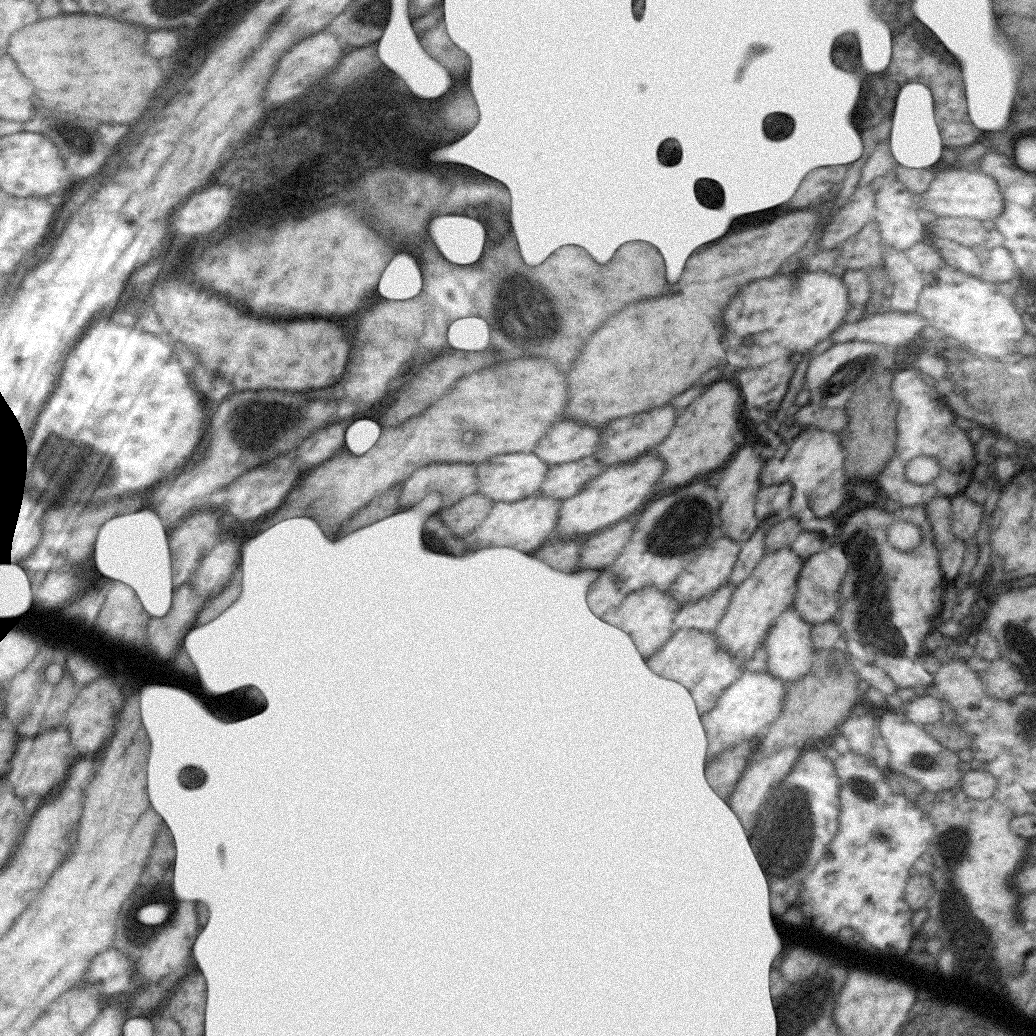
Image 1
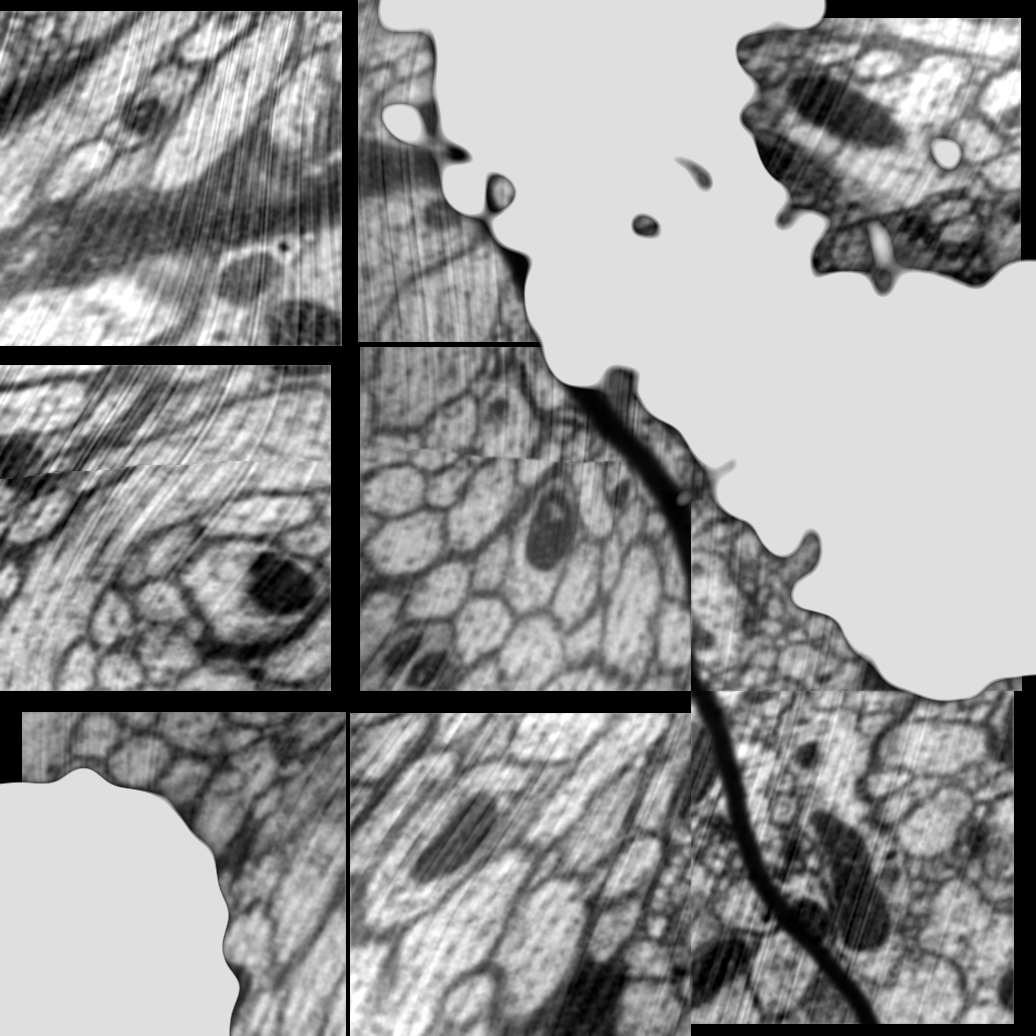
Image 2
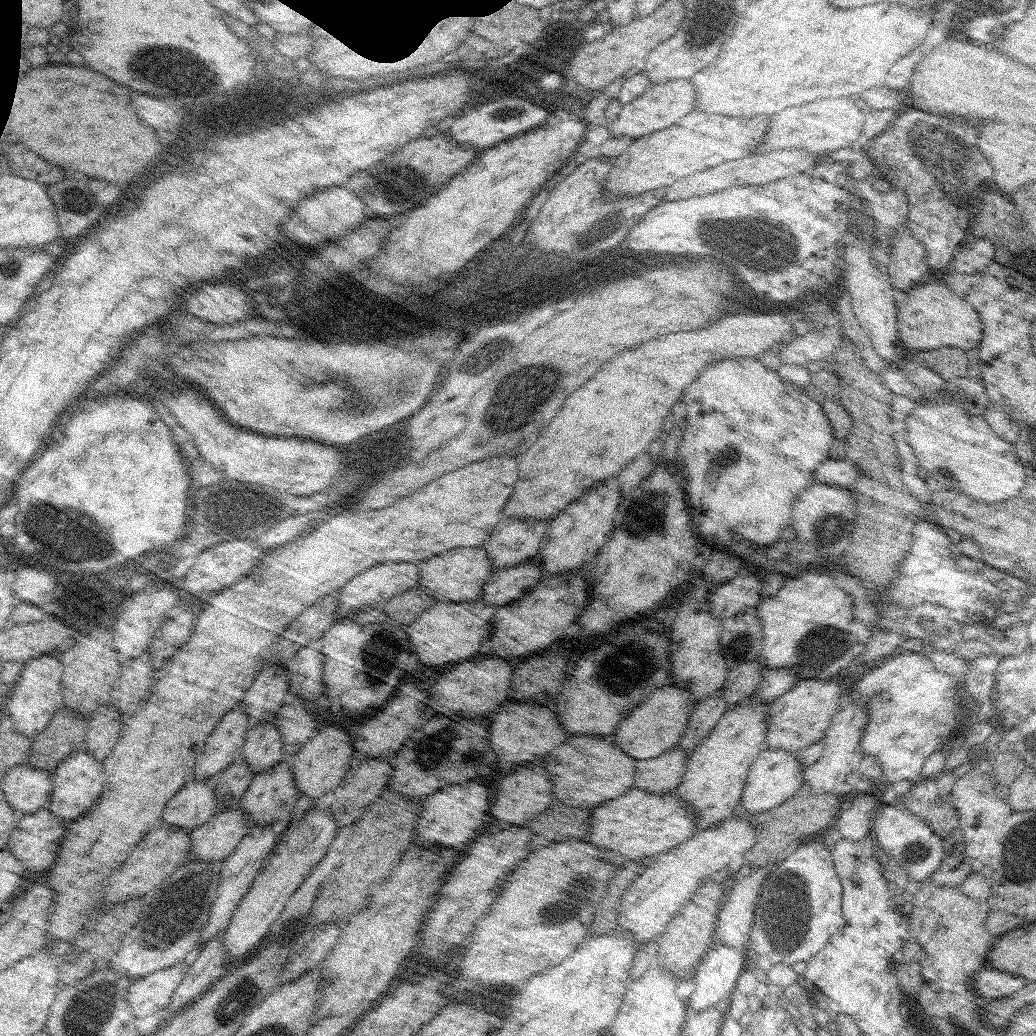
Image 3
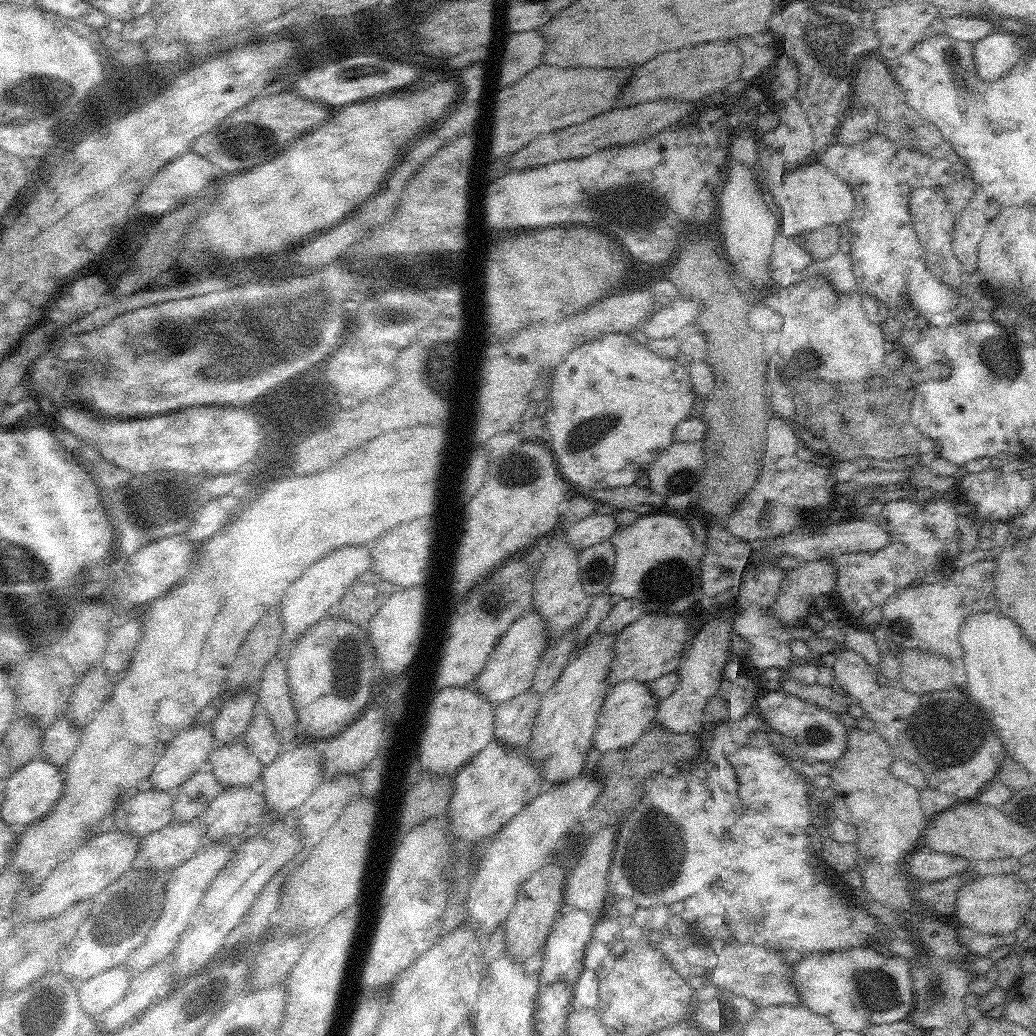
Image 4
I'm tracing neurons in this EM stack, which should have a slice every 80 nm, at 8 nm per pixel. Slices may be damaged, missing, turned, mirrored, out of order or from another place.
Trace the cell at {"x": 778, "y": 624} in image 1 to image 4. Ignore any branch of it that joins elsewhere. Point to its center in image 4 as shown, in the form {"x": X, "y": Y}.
{"x": 628, "y": 712}

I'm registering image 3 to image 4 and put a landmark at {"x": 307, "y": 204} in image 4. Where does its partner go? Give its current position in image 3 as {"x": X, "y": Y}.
{"x": 446, "y": 251}

